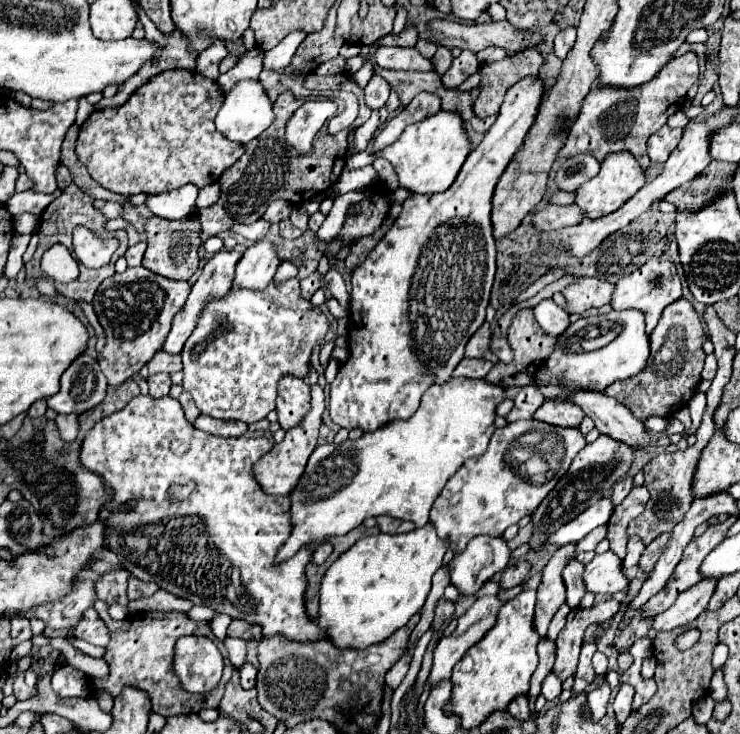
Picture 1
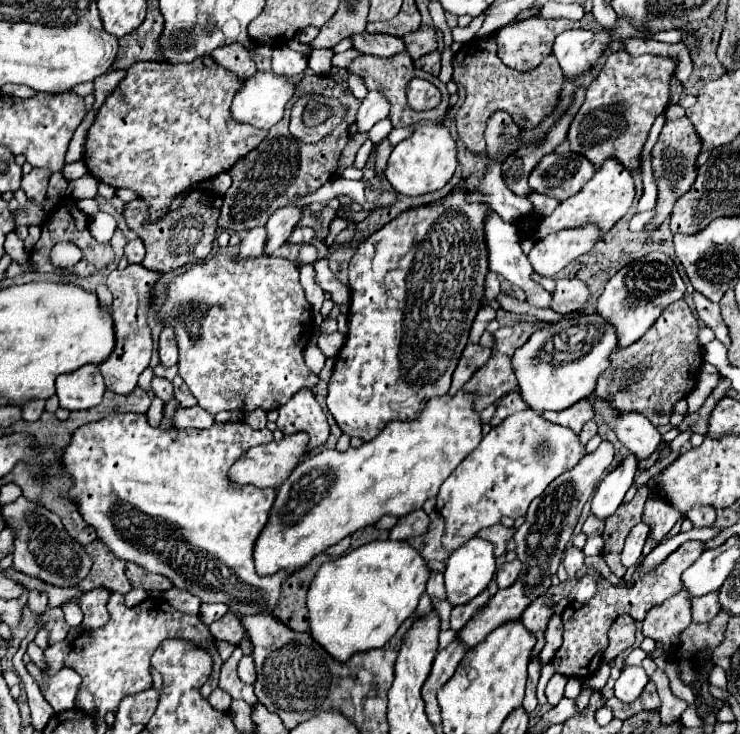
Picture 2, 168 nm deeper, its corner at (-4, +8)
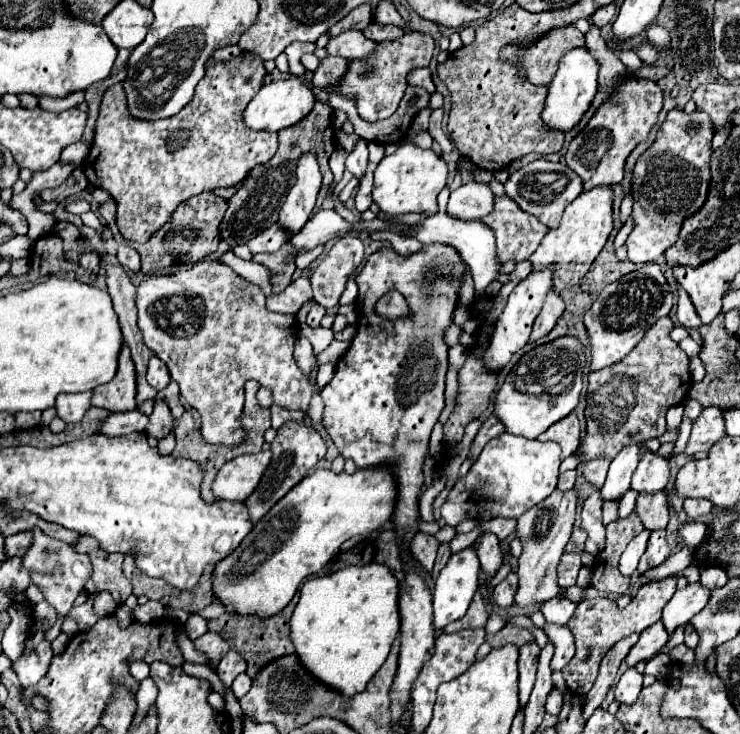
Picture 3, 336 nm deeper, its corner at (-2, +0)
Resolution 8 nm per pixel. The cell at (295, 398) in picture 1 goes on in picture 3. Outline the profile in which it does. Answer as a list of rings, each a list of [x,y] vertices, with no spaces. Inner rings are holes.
[[[308,416],[304,420],[288,420],[288,424],[282,424],[278,428],[276,438],[272,440],[272,462],[262,478],[262,482],[258,484],[258,488],[254,490],[254,494],[250,498],[246,498],[246,506],[250,512],[252,522],[258,522],[282,496],[286,496],[326,454],[326,444],[322,440],[322,436],[314,430],[314,426],[310,426]]]

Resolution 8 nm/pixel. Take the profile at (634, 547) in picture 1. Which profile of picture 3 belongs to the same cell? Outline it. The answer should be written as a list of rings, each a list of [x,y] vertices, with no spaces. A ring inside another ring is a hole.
[[[648,530],[640,532],[640,534],[626,546],[626,550],[622,552],[622,558],[620,558],[620,572],[622,572],[624,576],[632,576],[632,574],[636,572],[638,560],[640,560],[640,556],[642,556],[644,550],[646,550],[648,536],[650,536]]]

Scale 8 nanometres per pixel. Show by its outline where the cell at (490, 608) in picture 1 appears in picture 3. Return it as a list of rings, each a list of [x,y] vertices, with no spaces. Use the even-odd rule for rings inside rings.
[[[556,490],[548,500],[542,500],[524,516],[518,518],[518,540],[522,542],[522,554],[518,558],[518,578],[520,586],[514,596],[514,606],[540,606],[544,600],[550,600],[560,594],[558,588],[558,562],[564,554],[564,548],[572,536],[574,520],[576,520],[576,506],[578,506],[578,490]]]

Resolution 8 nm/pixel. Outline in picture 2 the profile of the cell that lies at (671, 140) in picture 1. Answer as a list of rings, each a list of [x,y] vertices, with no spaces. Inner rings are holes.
[[[684,116],[678,120],[666,120],[658,142],[652,148],[652,170],[654,170],[654,180],[658,186],[658,200],[656,200],[656,208],[654,208],[656,210],[654,218],[644,226],[646,232],[656,230],[670,216],[676,200],[692,188],[696,174],[698,174],[696,160],[698,160],[700,148],[702,148],[702,140],[700,140],[698,132],[694,130],[694,124],[690,122],[690,118]]]

